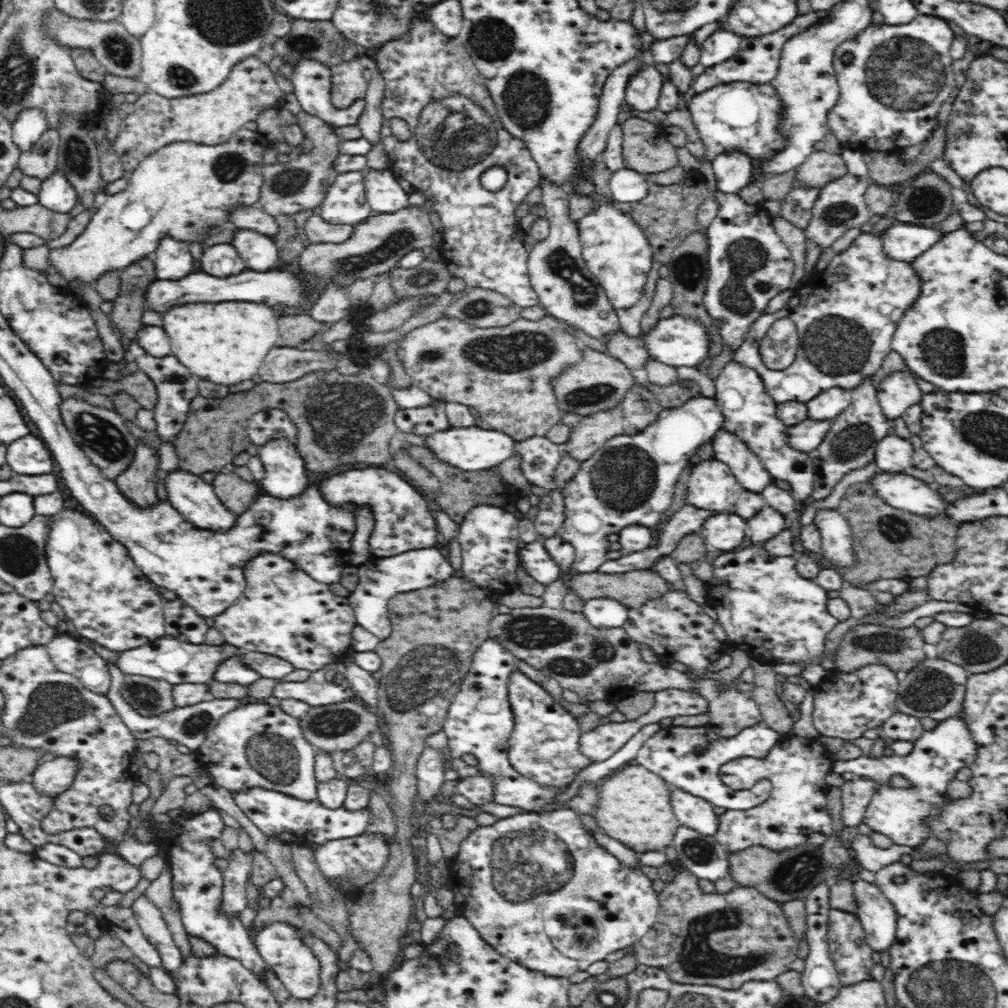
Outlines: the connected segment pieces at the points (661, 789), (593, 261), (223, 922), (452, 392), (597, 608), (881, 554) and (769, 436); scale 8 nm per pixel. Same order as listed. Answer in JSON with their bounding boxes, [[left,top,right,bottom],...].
[[596,765,680,854],[577,200,653,309],[151,809,266,978],[398,315,583,441],[582,598,630,628],[818,483,956,589],[713,360,815,502]]

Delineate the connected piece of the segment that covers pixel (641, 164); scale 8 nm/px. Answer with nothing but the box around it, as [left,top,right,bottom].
[623,117,678,175]

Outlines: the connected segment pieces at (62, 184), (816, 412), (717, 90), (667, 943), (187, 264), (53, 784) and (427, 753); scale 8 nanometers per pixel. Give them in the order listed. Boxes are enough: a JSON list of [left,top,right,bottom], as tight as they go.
[[37,171,77,214],[806,387,851,420],[685,82,785,171],[629,867,798,990],[153,238,194,280],[29,756,79,795],[416,747,444,805]]

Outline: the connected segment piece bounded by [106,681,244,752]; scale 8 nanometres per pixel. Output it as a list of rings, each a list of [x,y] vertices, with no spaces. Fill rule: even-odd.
[[[112,681],[110,688],[106,693],[111,703],[114,705],[116,712],[121,716],[121,720],[130,729],[135,739],[144,740],[154,737],[166,738],[166,740],[177,741],[184,744],[191,751],[195,751],[201,744],[204,744],[205,736],[211,732],[212,727],[227,715],[228,712],[234,711],[236,707],[242,706],[242,699],[214,699],[209,697],[207,700],[193,704],[187,707],[176,707],[174,710],[163,712],[163,715],[142,716],[136,709],[132,708],[121,693],[122,683]]]

